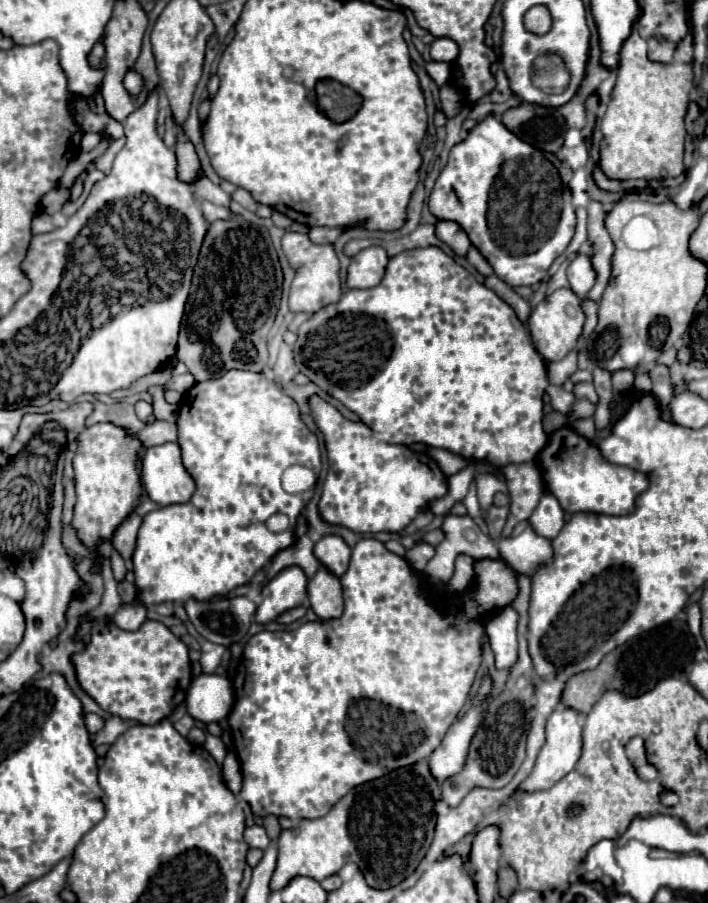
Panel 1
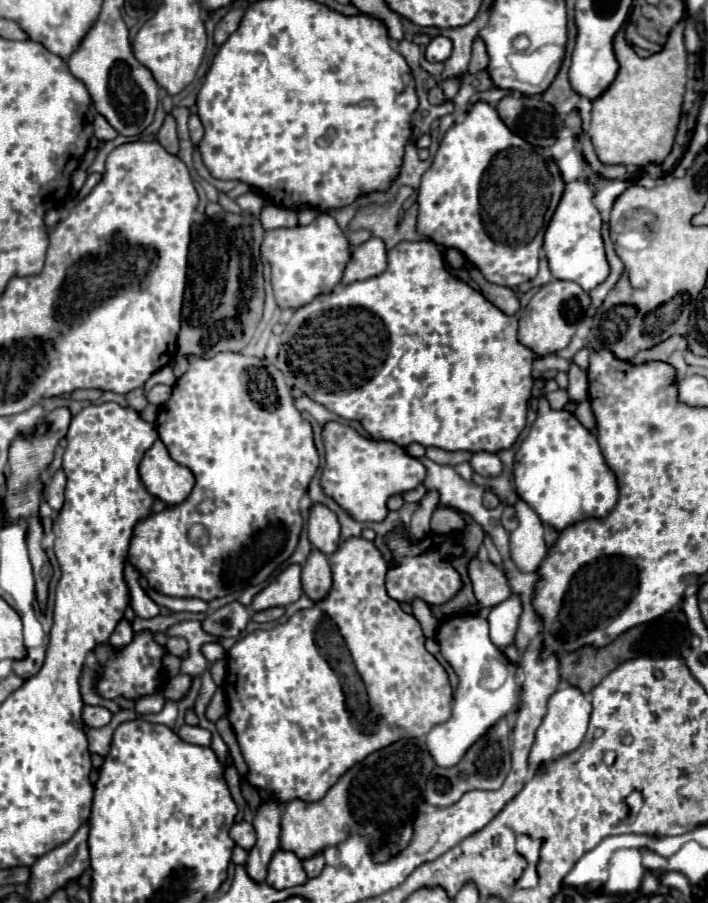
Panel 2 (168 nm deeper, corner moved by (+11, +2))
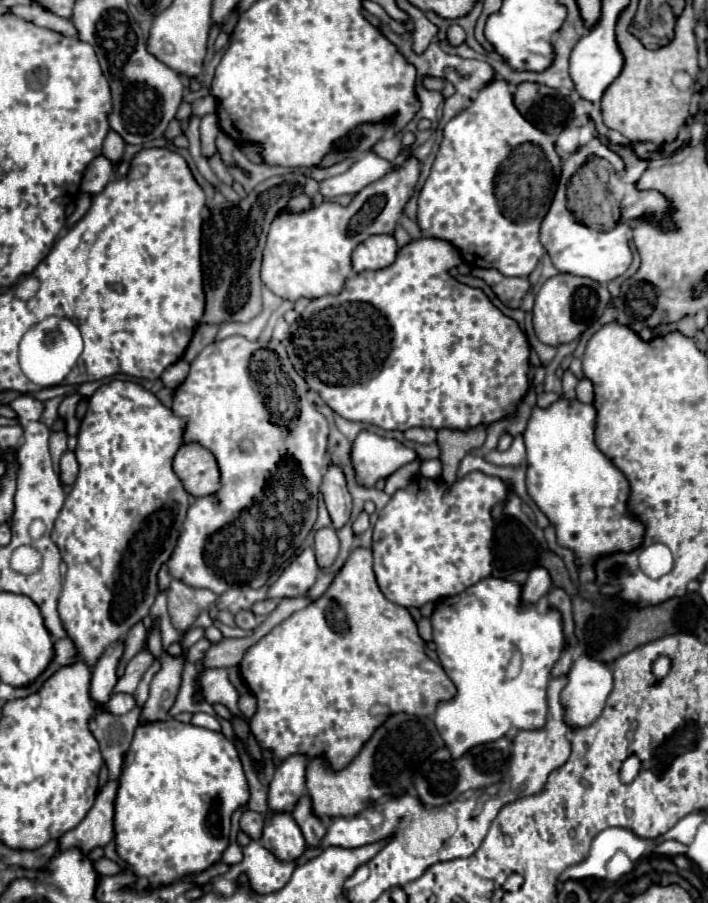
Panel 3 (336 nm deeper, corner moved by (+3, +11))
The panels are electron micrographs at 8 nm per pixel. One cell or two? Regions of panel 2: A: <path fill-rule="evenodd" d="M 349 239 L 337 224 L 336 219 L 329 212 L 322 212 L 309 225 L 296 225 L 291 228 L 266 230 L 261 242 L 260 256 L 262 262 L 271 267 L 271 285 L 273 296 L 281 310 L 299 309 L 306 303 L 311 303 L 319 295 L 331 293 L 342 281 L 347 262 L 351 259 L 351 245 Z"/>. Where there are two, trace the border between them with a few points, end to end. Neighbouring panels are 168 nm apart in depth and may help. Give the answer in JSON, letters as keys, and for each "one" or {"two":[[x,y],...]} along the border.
{"A":"one"}

